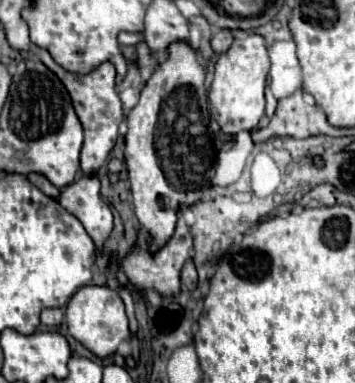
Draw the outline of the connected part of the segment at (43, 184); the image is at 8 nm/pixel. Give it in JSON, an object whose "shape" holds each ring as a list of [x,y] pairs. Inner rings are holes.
{"shape":[[[30,173],[28,175],[28,179],[32,181],[32,185],[36,185],[42,193],[46,193],[48,197],[52,197],[52,199],[58,199],[60,197],[60,189],[56,189],[44,175],[38,175],[38,173]]]}

